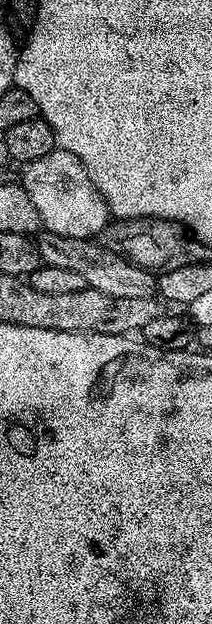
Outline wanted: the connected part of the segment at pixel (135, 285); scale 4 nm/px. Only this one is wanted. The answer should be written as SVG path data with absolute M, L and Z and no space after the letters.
M43 231L38 234L37 244L45 265L61 267L64 271L77 271L77 275L85 279L89 289L96 289L118 298L145 299L156 296L156 274L121 259L121 255L109 252L104 245L99 244L98 240L78 241Z

